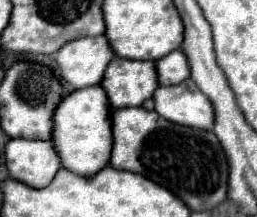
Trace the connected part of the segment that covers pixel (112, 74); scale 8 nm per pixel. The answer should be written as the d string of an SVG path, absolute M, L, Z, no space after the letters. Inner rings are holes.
M114 57L104 73L104 79L100 83L106 89L108 101L112 109L122 109L122 107L140 107L148 97L152 97L152 93L158 87L156 81L156 69L154 69L154 61L132 61L132 59L122 59L122 57Z

